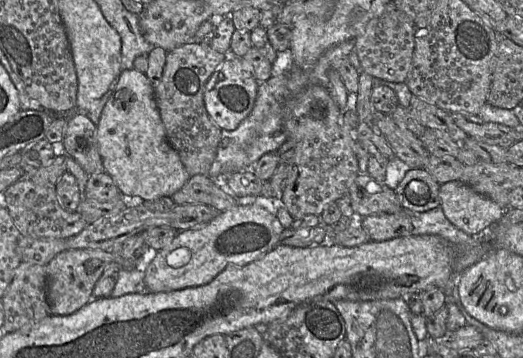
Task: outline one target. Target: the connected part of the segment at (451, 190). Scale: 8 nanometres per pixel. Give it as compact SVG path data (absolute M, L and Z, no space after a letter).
M459 180L441 184L439 197L447 219L471 236L480 237L489 232L506 211Z

